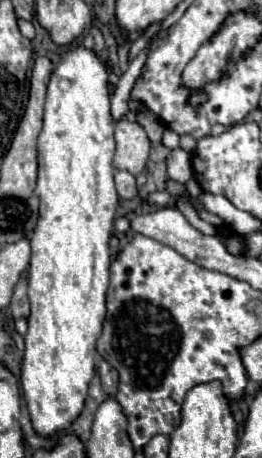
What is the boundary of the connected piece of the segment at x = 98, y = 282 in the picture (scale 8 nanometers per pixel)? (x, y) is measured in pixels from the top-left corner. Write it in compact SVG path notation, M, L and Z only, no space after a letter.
M76 45L62 53L58 65L52 71L50 83L48 83L48 95L46 95L46 107L44 107L44 127L38 135L38 181L34 193L40 199L40 219L32 235L32 259L30 259L30 271L28 271L28 299L32 313L28 317L28 331L24 337L26 351L24 351L24 363L22 363L22 395L28 407L28 413L32 417L32 427L42 437L52 437L58 431L68 429L76 417L84 409L84 401L88 395L88 385L96 373L96 339L102 333L102 323L106 315L106 289L108 289L108 267L110 267L110 249L108 241L114 231L114 213L118 205L118 193L114 189L114 119L110 115L110 95L108 95L108 71L104 61L92 51L82 45Z

